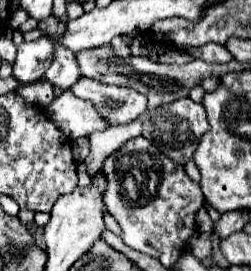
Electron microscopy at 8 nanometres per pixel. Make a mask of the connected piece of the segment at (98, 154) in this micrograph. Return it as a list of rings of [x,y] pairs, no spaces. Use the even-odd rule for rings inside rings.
[[[146,115],[138,117],[138,121],[132,121],[130,125],[94,131],[94,135],[90,137],[90,155],[84,159],[84,165],[86,165],[86,171],[90,177],[94,177],[100,171],[100,165],[102,165],[104,157],[110,155],[110,151],[112,153],[118,151],[120,145],[126,143],[130,137],[140,135],[144,119],[146,119]]]

